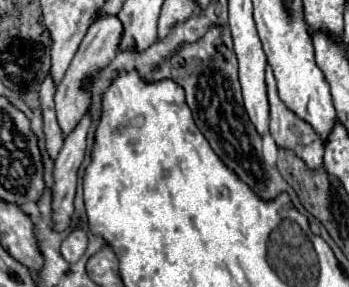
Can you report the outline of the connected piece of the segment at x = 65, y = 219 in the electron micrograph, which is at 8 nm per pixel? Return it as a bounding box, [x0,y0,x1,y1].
[52,113,90,231]

